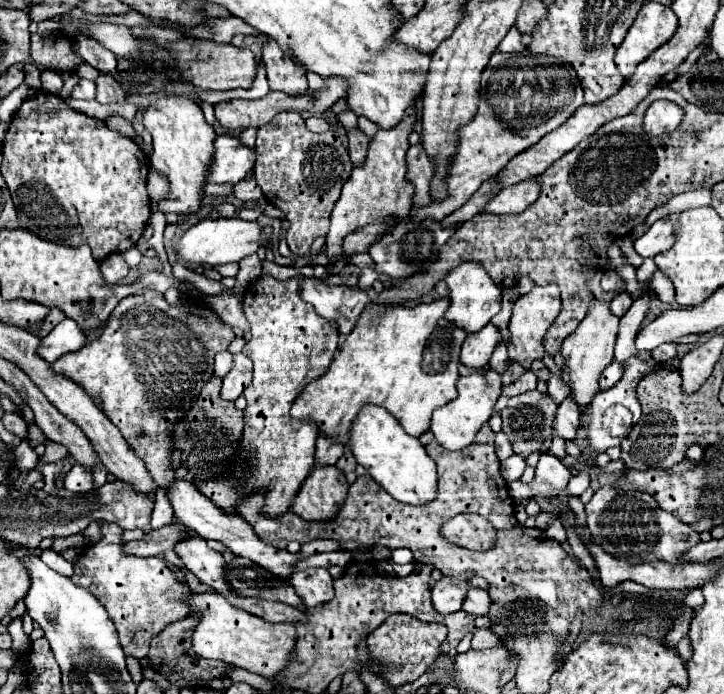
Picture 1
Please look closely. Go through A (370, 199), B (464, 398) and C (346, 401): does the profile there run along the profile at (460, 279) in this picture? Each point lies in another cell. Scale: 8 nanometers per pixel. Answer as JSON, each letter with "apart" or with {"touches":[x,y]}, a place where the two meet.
{"A":"apart","B":"apart","C":{"touches":[445,312]}}

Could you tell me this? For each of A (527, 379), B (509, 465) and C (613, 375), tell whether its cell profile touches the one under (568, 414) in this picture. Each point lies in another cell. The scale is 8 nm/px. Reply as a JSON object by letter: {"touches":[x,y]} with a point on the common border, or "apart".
{"A":"apart","B":"apart","C":"apart"}

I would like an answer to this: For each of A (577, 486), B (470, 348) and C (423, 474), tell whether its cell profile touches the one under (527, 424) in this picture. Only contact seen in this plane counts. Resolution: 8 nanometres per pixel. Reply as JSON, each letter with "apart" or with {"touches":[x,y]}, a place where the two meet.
{"A":"apart","B":"apart","C":"apart"}

